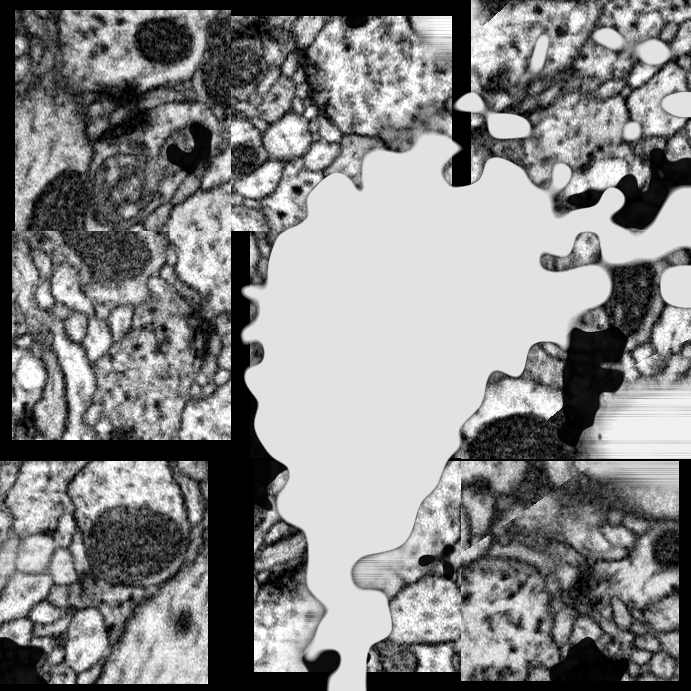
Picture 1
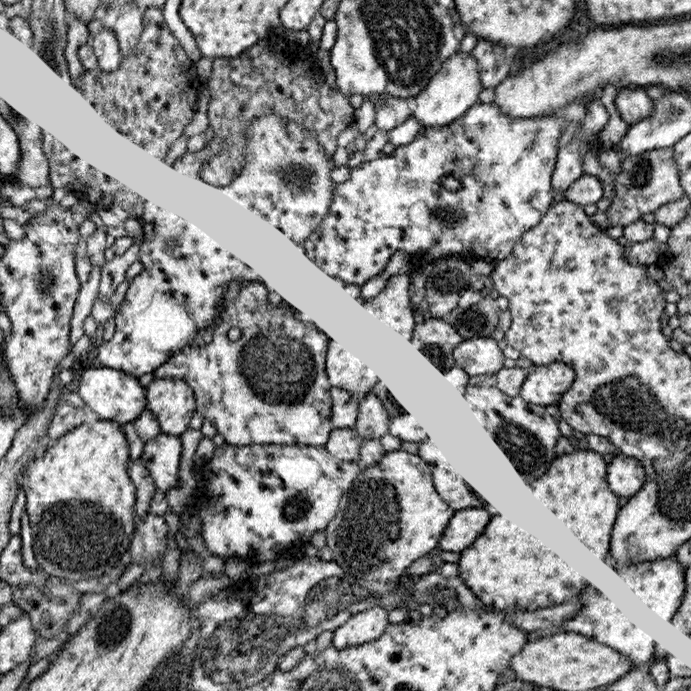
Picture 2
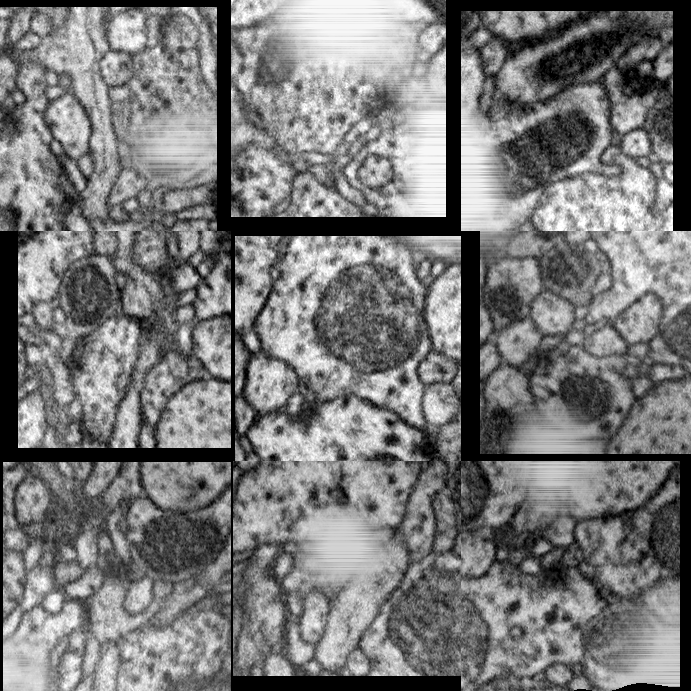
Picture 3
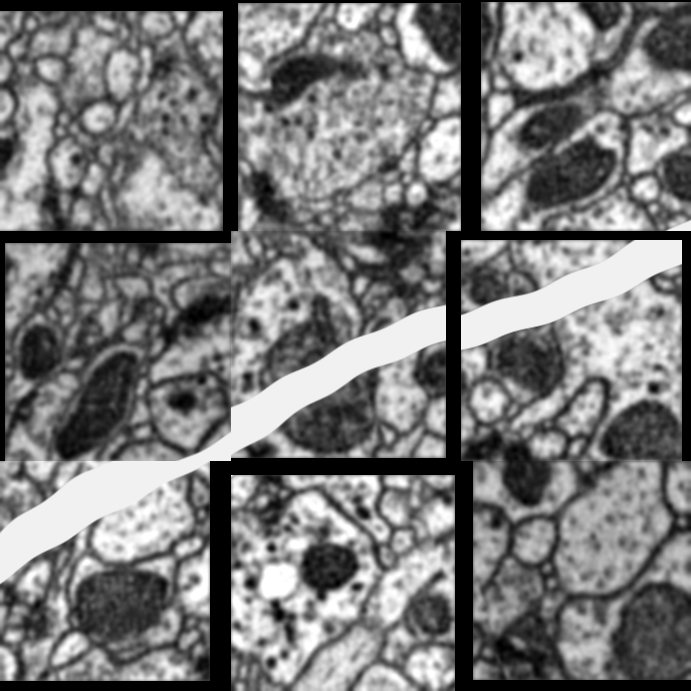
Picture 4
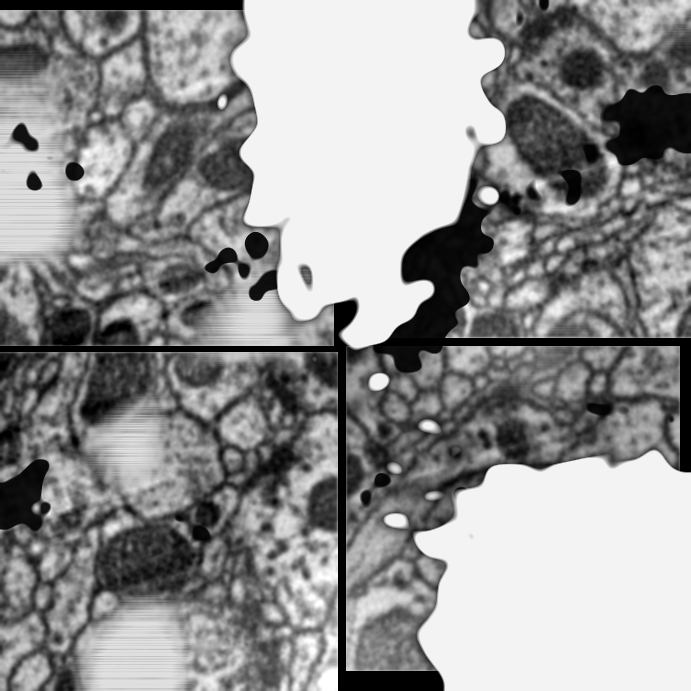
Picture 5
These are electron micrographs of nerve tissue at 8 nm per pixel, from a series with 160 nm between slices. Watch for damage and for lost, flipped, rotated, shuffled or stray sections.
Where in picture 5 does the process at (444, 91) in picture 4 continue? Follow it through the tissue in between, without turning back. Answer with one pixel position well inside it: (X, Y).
(122, 76)

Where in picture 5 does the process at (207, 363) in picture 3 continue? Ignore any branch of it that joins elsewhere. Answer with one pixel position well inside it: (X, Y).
(214, 369)

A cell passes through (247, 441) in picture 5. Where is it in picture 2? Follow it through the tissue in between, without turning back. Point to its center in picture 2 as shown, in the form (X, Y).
(173, 402)

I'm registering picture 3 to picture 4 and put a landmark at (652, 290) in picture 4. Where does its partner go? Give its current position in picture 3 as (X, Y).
(668, 198)

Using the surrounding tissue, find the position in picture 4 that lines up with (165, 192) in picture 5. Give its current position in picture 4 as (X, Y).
(518, 193)

